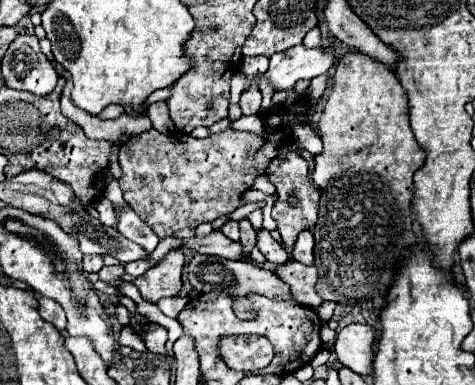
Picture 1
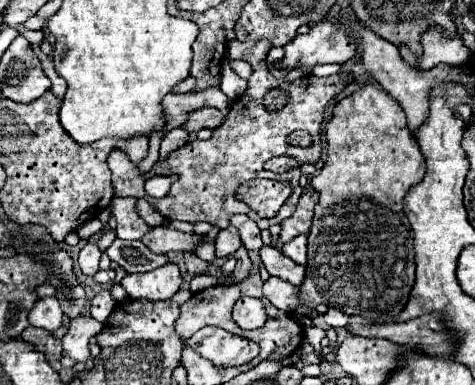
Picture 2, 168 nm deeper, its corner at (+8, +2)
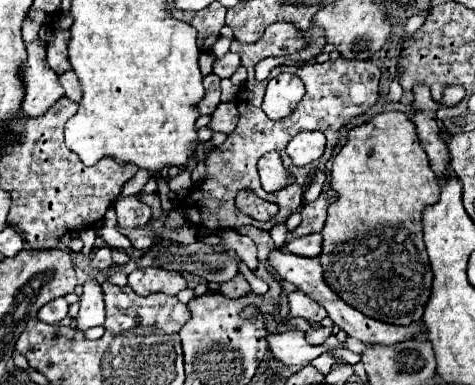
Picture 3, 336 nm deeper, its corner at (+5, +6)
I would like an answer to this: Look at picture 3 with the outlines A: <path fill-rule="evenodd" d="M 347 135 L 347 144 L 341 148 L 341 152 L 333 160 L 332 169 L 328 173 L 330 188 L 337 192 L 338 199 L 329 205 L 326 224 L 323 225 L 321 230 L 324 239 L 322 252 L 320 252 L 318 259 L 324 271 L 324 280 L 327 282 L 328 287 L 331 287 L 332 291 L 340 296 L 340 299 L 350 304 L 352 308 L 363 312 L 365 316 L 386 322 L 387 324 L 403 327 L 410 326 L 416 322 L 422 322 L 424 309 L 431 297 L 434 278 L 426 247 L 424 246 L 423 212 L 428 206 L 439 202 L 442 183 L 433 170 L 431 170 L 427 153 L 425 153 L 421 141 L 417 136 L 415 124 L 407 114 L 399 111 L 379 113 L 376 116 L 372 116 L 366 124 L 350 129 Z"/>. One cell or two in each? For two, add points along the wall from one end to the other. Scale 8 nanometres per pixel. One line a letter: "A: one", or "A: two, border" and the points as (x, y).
A: one

